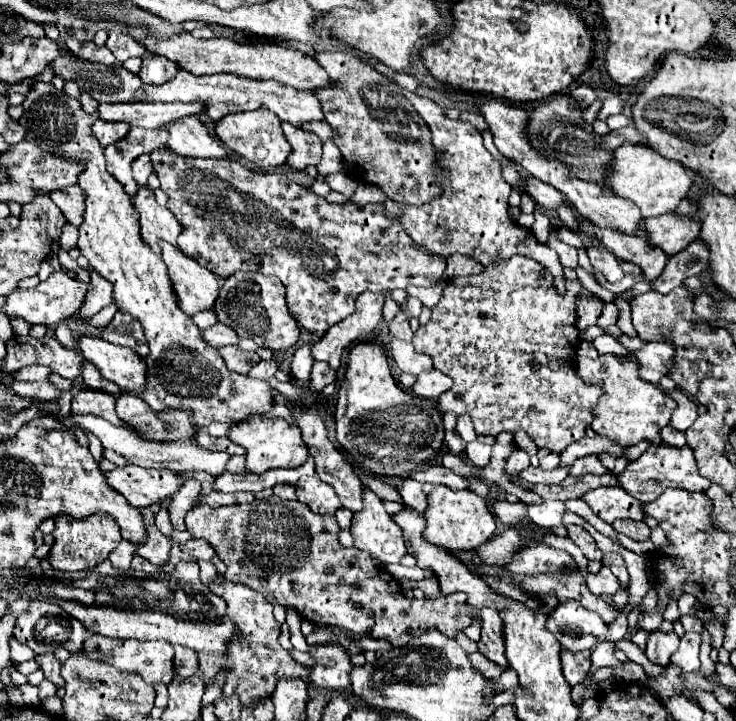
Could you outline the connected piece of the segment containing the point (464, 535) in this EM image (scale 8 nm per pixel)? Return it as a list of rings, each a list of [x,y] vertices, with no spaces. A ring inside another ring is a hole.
[[[437,486],[429,496],[429,506],[425,512],[427,528],[423,530],[423,536],[441,548],[447,550],[475,550],[483,542],[491,540],[495,534],[495,516],[489,510],[485,498],[477,496],[475,492],[457,492],[447,486]]]

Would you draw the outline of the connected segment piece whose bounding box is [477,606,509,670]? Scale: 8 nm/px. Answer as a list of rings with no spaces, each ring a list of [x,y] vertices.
[[[495,606],[481,608],[481,640],[477,642],[477,646],[485,658],[497,662],[505,670],[509,668],[507,658],[503,656],[503,626]]]

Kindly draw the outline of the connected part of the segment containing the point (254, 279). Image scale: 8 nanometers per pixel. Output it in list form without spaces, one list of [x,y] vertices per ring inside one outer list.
[[[235,272],[229,276],[215,300],[215,314],[221,324],[231,326],[241,338],[251,338],[273,352],[293,346],[299,338],[299,324],[291,318],[285,306],[285,288],[259,272]]]

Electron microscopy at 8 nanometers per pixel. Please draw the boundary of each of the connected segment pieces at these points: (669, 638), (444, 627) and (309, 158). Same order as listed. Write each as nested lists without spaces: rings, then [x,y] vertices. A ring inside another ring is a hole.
[[[651,632],[645,654],[651,662],[655,664],[669,664],[671,662],[671,654],[675,652],[675,648],[679,646],[679,636],[675,632]]]
[[[271,496],[267,500],[255,500],[253,504],[235,504],[223,508],[197,504],[187,512],[185,522],[193,538],[205,538],[227,564],[227,572],[223,574],[225,580],[247,584],[261,594],[271,594],[279,604],[293,606],[303,618],[317,626],[341,626],[357,634],[387,640],[393,648],[403,648],[411,638],[419,636],[431,626],[453,638],[457,630],[463,630],[471,622],[473,616],[479,618],[479,610],[467,606],[463,592],[439,596],[435,600],[407,598],[401,592],[399,582],[387,570],[383,572],[379,566],[375,566],[367,552],[361,552],[355,546],[343,548],[339,544],[339,524],[335,516],[319,516],[311,512],[307,504],[299,504],[299,500],[289,502]]]
[[[285,122],[281,126],[283,126],[283,134],[285,134],[287,142],[293,148],[287,164],[297,170],[305,170],[307,166],[317,166],[321,162],[323,142],[319,142],[319,138],[313,132],[307,132],[299,126],[285,124]]]

